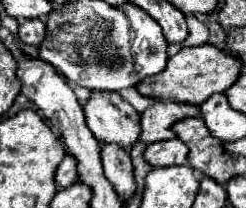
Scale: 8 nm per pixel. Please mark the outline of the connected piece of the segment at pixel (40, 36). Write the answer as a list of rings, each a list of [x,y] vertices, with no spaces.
[[[32,19],[32,21],[22,21],[18,27],[18,37],[20,41],[28,43],[28,45],[42,45],[44,37],[46,37],[46,25],[44,21]]]

